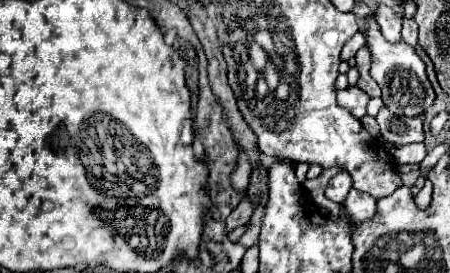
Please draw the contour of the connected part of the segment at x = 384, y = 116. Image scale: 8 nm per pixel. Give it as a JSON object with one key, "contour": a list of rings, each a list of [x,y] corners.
{"contour":[[[383,105],[375,119],[377,119],[377,125],[379,125],[381,137],[387,143],[391,143],[393,147],[423,141],[423,115],[419,115],[419,117],[395,115]]]}

